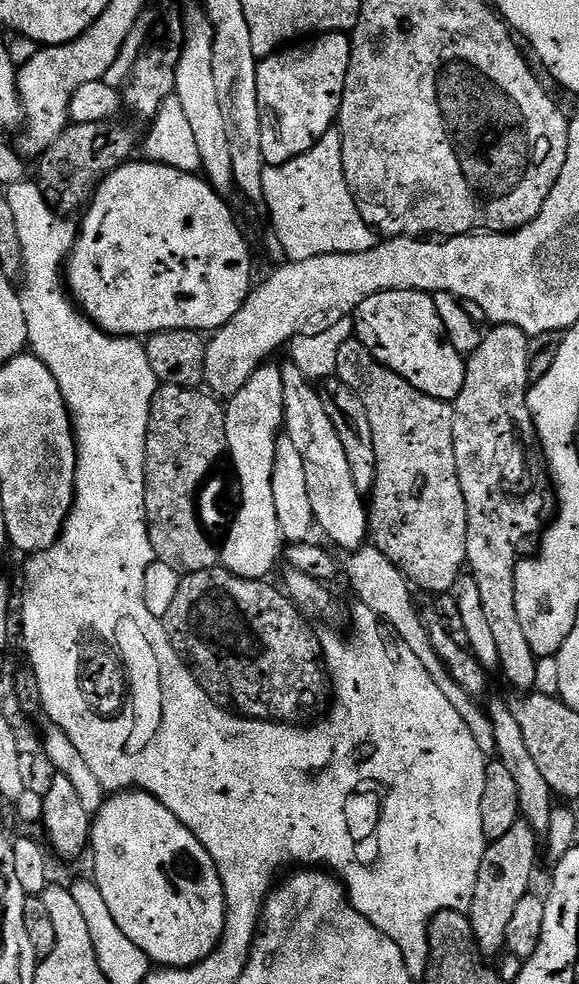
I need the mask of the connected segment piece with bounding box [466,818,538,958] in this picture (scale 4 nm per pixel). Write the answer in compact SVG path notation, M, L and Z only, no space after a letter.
M522 818L503 838L491 841L484 849L478 882L474 882L474 902L466 913L472 924L481 956L499 957L505 951L506 929L514 909L522 898L529 895L532 875L536 872L536 840L538 833Z

